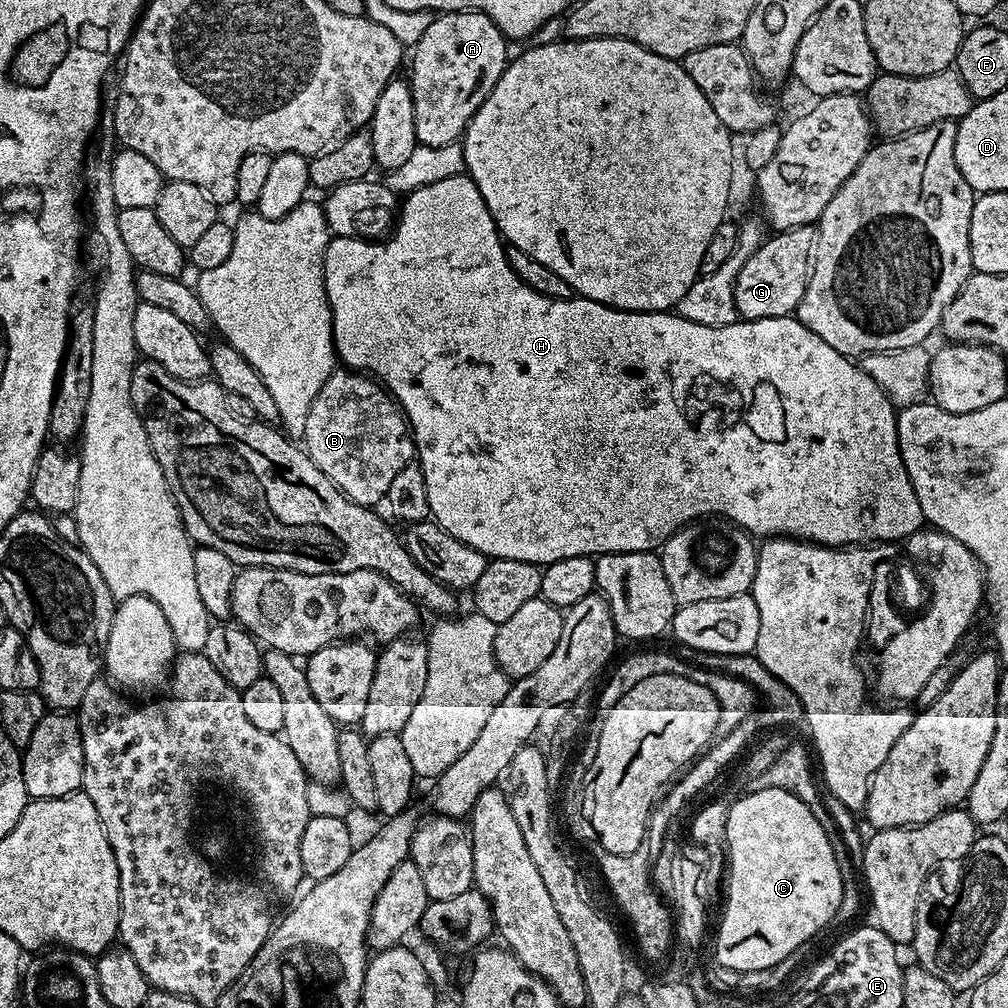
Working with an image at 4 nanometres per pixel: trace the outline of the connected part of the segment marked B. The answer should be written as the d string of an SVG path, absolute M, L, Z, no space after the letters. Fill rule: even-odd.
M336 370L330 378L326 378L310 406L310 414L306 414L302 444L314 466L318 466L318 470L322 470L322 474L326 474L326 478L330 478L330 482L346 494L346 498L369 506L376 505L383 498L386 490L390 490L394 474L398 474L402 466L413 463L416 454L408 417L392 399L392 393L371 375L355 370Z

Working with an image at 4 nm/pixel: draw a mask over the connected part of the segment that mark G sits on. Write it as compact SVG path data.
M811 227L791 228L769 235L758 250L746 258L746 266L738 270L738 278L734 282L737 317L741 320L757 320L793 315L808 285L815 243L816 233Z

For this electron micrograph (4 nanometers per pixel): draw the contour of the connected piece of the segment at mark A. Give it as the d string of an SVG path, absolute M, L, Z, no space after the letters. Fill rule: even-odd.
M465 10L437 15L410 52L417 144L446 146L464 135L478 106L494 90L510 59L509 41L489 16Z

